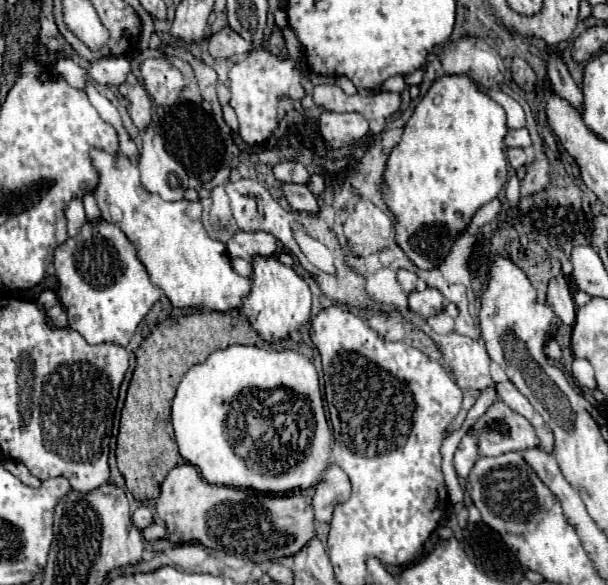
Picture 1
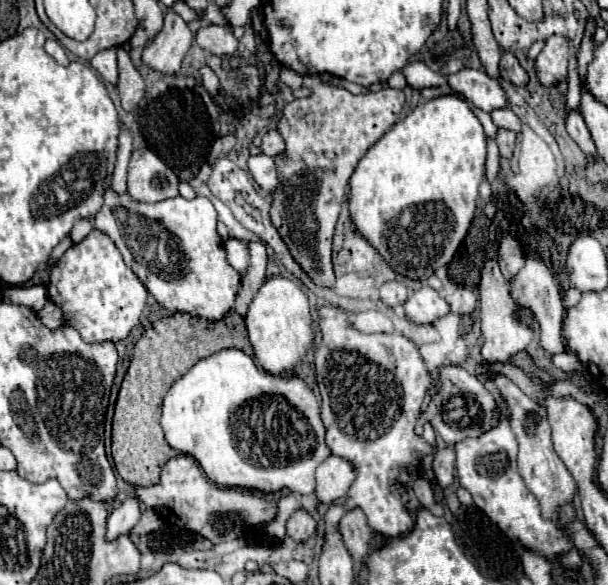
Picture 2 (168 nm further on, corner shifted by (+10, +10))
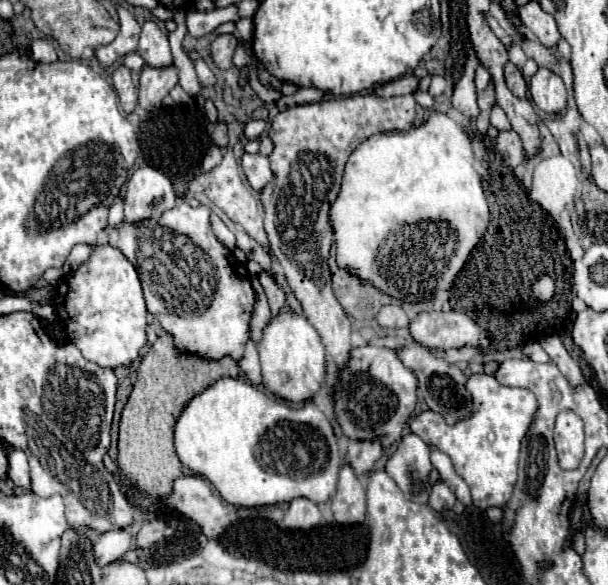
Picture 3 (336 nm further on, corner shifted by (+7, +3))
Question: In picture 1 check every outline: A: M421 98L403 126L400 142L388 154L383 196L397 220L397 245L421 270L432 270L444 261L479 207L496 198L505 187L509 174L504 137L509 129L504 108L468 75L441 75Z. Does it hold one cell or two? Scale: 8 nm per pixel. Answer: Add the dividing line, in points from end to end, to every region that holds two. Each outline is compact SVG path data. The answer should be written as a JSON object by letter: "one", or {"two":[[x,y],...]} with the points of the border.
{"A":"one"}

